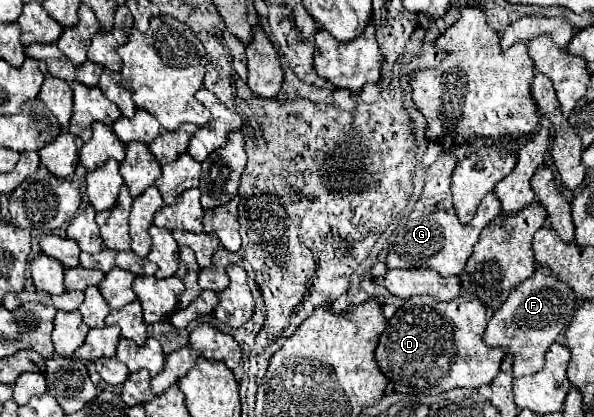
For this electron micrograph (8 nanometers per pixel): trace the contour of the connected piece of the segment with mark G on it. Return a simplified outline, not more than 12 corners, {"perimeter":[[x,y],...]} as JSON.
{"perimeter":[[489,192],[471,224],[455,212],[411,212],[387,268],[461,274],[481,230],[501,212]]}

